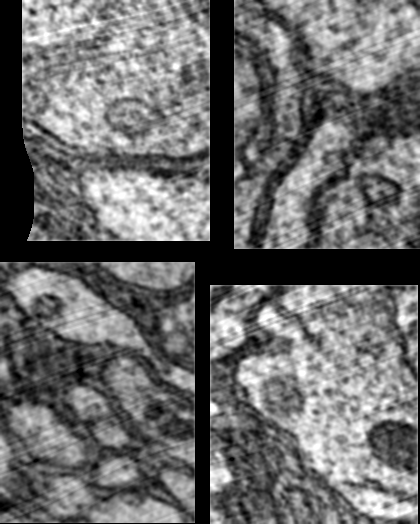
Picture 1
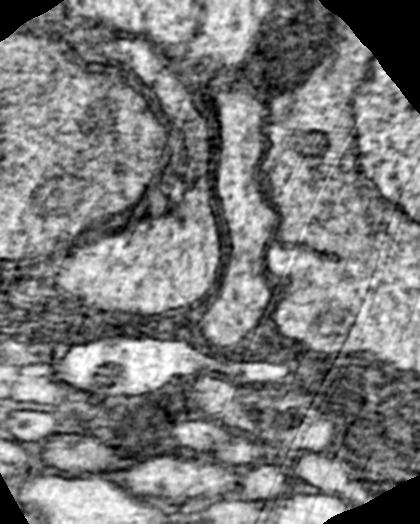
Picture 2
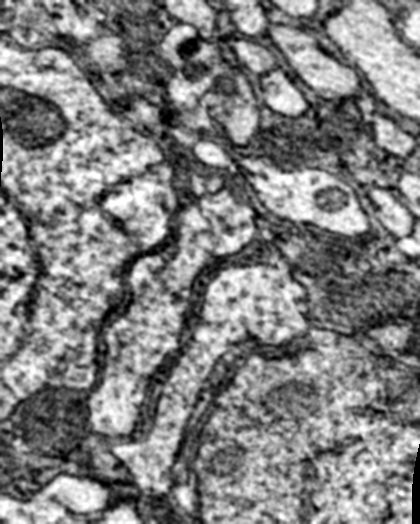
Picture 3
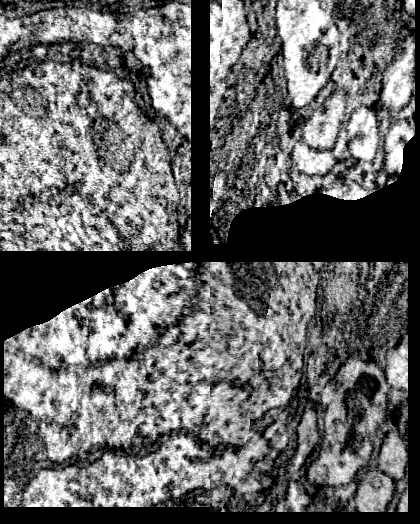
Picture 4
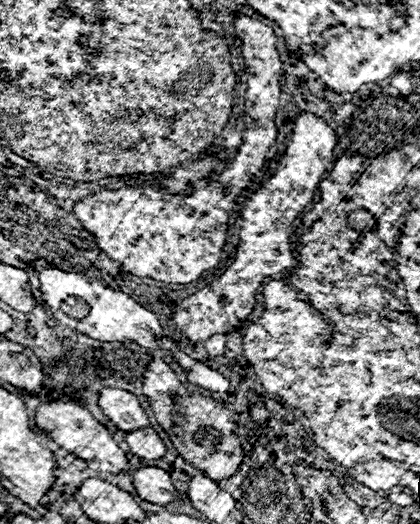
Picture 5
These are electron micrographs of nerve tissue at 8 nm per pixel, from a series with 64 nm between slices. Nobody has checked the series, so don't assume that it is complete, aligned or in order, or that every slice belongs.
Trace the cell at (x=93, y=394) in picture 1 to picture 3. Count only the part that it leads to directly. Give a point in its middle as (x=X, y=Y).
(x=278, y=93)

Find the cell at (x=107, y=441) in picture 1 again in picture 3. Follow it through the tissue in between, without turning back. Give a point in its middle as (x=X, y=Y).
(x=259, y=58)

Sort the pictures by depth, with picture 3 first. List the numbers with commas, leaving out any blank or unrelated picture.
3, 4, 5, 2, 1

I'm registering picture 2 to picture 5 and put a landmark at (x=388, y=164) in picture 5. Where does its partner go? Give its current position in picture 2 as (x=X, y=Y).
(x=316, y=83)

